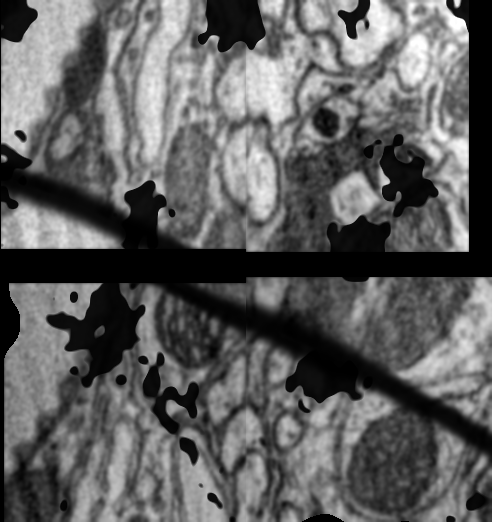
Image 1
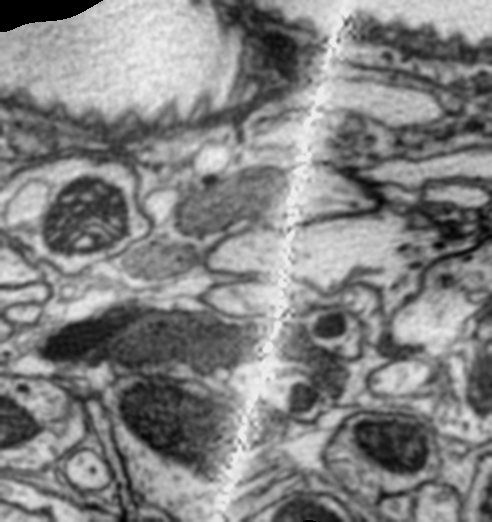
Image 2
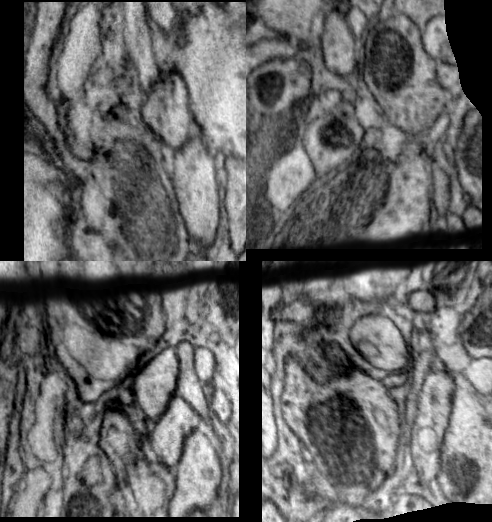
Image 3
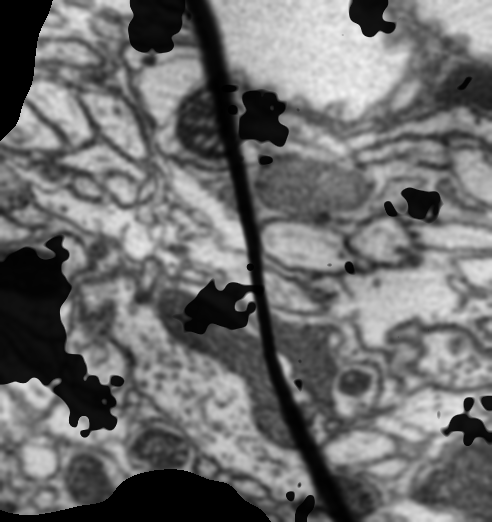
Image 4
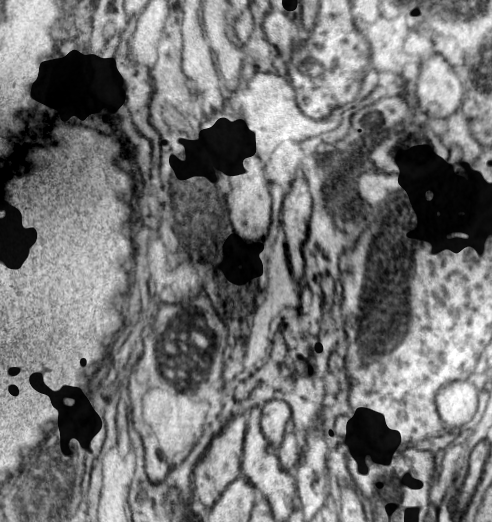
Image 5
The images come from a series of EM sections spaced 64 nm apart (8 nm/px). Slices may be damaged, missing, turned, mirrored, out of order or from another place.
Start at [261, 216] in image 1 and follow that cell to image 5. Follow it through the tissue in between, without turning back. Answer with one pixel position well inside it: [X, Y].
[297, 208]

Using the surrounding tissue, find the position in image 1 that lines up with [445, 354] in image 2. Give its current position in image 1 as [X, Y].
[407, 23]

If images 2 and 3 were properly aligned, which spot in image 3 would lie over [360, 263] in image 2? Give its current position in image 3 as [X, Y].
[236, 69]

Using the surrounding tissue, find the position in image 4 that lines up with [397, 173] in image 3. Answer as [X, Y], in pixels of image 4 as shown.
[282, 454]

